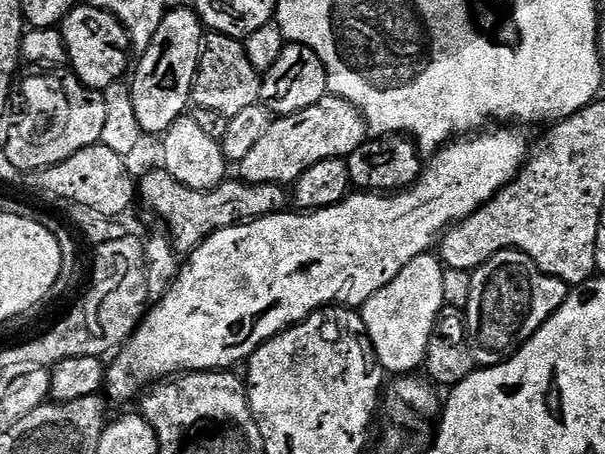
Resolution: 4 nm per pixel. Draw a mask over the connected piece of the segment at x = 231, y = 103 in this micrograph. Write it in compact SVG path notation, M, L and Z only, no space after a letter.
M211 31L203 34L196 78L192 84L192 101L199 108L218 111L226 118L238 115L238 111L246 111L246 107L260 101L261 80L261 70L250 63L241 38Z

